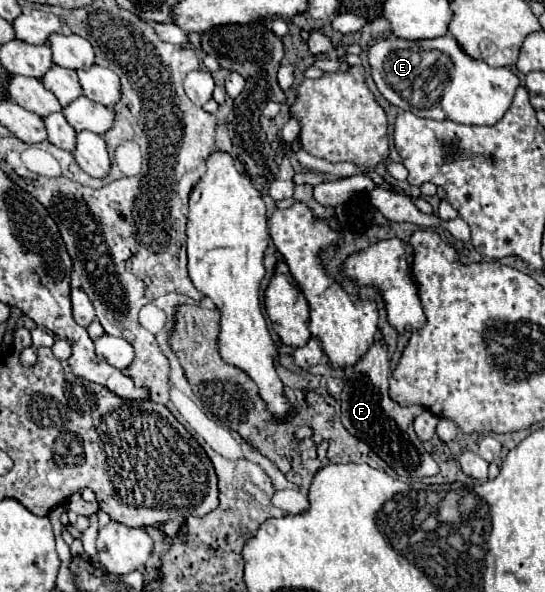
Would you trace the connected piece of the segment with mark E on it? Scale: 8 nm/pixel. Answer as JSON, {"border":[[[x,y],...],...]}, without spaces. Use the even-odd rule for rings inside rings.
{"border":[[[451,35],[437,39],[405,41],[381,39],[369,47],[371,75],[381,95],[403,111],[435,121],[455,121],[465,125],[495,125],[511,107],[517,75],[507,67],[489,67],[485,61],[473,61],[463,55]],[[423,53],[435,53],[435,63],[423,63]]]}

